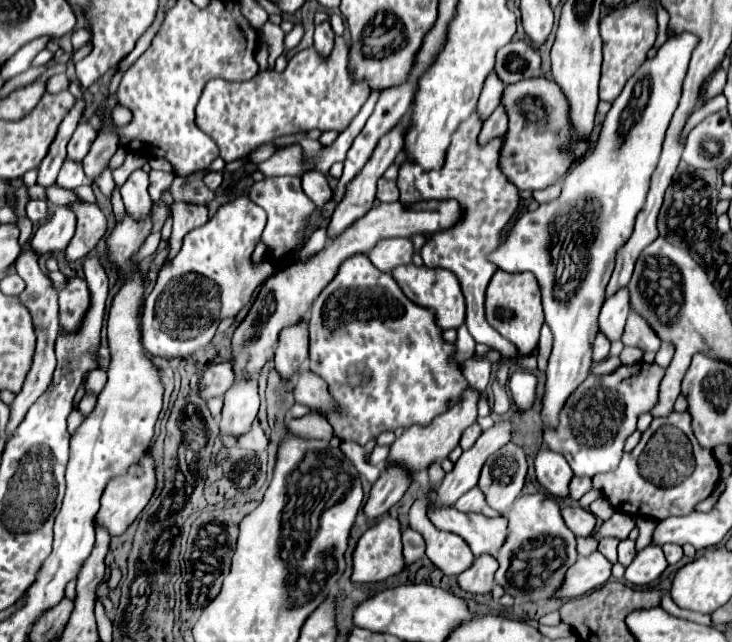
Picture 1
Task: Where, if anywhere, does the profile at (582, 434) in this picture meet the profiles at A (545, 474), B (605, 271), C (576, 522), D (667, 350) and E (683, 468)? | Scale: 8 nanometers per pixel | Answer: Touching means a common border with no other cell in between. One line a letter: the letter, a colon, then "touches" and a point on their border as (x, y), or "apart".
A: touches (563, 457)
B: touches (566, 400)
C: apart
D: touches (660, 365)
E: touches (611, 470)

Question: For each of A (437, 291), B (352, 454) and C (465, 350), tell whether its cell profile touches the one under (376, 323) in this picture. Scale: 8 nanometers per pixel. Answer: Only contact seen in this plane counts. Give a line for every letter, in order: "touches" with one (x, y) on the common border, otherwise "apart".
A: touches (416, 303)
B: touches (358, 443)
C: touches (455, 354)

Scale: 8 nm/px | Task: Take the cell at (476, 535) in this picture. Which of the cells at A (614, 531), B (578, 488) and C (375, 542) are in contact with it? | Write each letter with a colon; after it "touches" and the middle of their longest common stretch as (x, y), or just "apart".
A: apart
B: apart
C: apart

